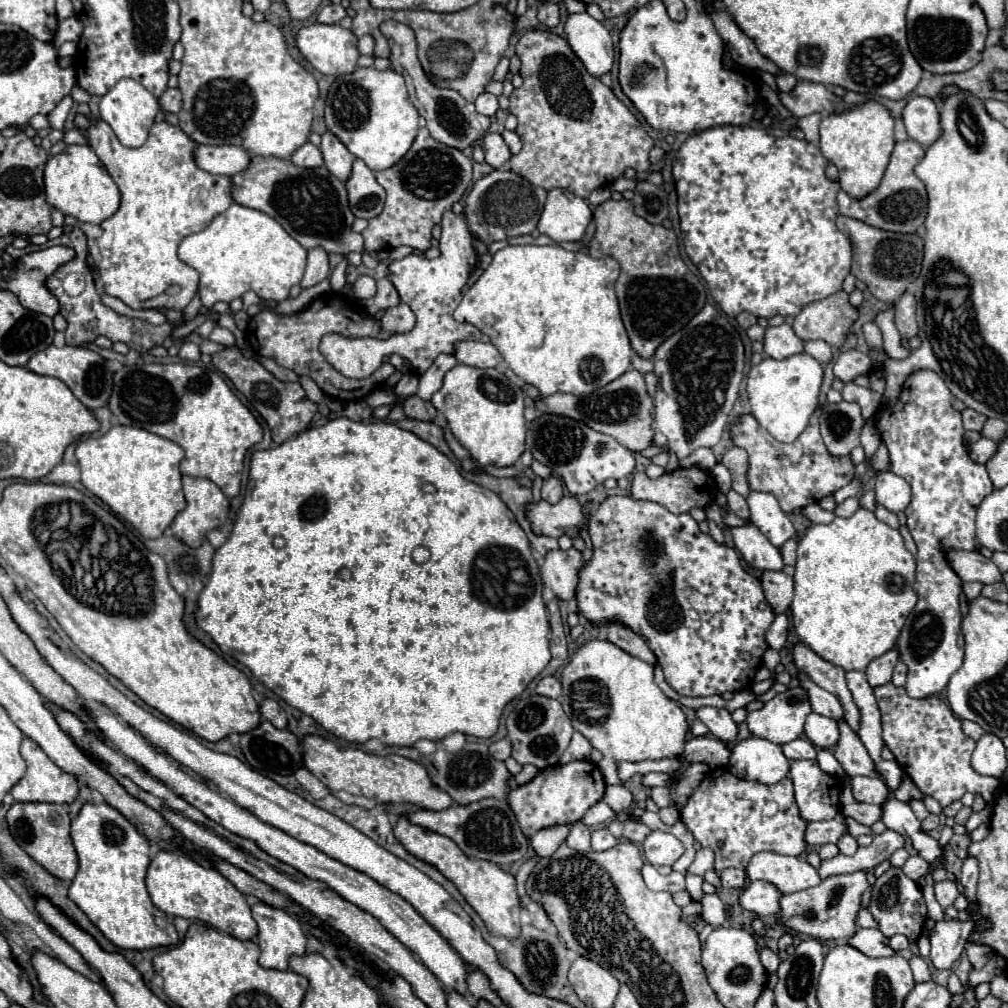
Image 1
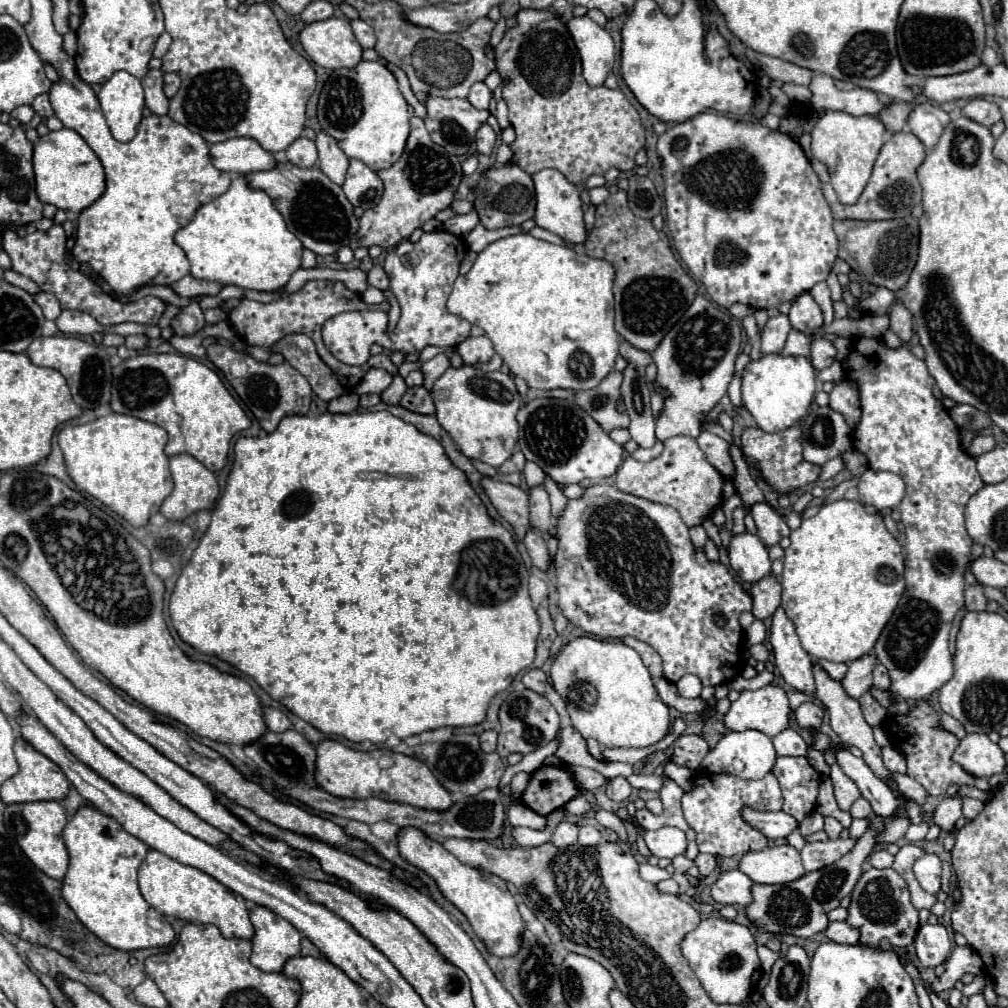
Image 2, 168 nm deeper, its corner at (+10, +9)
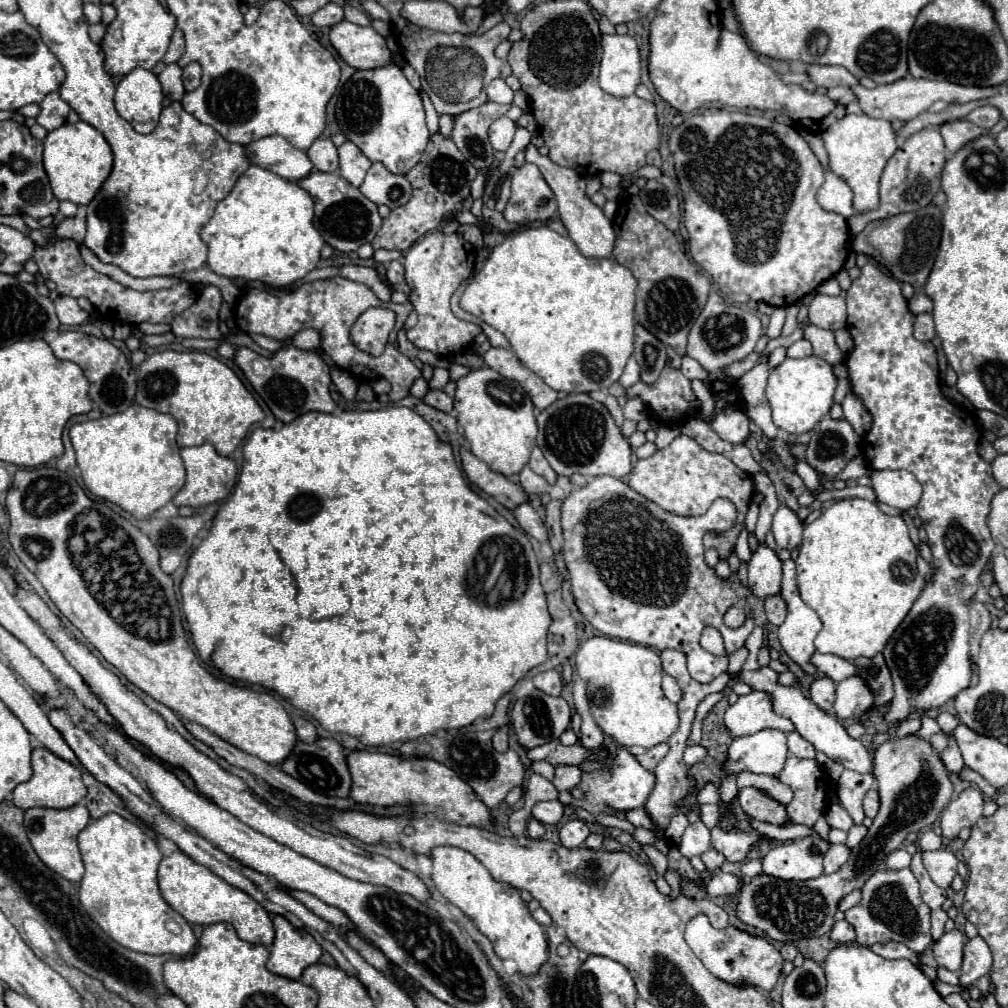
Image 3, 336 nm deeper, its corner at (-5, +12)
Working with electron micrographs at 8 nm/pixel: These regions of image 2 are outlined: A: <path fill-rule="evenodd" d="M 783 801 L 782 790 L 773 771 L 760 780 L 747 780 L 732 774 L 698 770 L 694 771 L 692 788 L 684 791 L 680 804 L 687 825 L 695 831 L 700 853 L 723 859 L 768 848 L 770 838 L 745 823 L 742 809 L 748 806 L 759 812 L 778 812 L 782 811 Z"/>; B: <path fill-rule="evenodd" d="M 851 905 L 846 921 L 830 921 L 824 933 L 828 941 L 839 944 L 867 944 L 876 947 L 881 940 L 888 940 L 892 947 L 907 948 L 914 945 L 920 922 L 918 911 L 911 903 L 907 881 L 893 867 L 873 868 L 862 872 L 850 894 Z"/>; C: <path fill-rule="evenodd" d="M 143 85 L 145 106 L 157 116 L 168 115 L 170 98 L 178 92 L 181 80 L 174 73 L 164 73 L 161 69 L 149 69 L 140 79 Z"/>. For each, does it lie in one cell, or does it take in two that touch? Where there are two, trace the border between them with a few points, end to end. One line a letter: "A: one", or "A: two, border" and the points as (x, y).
A: one
B: two, border (846, 921), (859, 933), (860, 942)
C: two, border (164, 73), (162, 90), (169, 99)

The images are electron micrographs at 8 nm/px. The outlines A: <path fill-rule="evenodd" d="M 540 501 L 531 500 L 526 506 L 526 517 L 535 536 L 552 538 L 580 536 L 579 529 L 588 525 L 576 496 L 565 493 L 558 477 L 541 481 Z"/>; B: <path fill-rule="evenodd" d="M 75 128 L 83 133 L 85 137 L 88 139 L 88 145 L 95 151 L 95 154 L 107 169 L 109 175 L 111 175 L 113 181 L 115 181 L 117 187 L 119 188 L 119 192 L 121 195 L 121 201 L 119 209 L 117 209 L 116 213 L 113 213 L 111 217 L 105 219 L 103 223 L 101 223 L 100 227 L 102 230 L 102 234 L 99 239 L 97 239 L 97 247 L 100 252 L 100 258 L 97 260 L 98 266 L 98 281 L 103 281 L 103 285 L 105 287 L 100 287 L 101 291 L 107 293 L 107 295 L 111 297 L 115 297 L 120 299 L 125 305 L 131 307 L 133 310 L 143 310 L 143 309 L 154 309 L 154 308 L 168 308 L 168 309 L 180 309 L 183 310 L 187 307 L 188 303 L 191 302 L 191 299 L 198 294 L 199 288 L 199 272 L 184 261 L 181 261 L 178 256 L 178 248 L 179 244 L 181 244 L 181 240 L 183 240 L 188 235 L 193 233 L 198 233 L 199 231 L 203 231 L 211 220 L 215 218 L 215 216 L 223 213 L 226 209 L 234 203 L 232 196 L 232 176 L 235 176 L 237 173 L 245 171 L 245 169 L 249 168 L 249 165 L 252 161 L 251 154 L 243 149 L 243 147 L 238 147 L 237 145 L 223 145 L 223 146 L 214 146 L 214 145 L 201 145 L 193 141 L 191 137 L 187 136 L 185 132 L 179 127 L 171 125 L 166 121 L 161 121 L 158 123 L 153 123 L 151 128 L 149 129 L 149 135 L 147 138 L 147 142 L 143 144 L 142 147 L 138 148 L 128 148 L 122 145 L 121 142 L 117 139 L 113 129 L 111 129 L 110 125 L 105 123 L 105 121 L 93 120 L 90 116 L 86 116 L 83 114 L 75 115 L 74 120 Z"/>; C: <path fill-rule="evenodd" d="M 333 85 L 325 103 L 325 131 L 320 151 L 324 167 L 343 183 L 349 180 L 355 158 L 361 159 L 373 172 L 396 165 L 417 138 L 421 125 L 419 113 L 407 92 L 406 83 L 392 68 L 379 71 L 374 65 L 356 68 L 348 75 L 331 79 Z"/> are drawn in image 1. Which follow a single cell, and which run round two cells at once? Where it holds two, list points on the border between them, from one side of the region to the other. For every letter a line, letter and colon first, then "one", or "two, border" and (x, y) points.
A: two, border (565, 495), (553, 503), (542, 498)
B: two, border (198, 144), (193, 151), (198, 166), (209, 172), (231, 176)
C: two, border (325, 130), (328, 129), (355, 157)

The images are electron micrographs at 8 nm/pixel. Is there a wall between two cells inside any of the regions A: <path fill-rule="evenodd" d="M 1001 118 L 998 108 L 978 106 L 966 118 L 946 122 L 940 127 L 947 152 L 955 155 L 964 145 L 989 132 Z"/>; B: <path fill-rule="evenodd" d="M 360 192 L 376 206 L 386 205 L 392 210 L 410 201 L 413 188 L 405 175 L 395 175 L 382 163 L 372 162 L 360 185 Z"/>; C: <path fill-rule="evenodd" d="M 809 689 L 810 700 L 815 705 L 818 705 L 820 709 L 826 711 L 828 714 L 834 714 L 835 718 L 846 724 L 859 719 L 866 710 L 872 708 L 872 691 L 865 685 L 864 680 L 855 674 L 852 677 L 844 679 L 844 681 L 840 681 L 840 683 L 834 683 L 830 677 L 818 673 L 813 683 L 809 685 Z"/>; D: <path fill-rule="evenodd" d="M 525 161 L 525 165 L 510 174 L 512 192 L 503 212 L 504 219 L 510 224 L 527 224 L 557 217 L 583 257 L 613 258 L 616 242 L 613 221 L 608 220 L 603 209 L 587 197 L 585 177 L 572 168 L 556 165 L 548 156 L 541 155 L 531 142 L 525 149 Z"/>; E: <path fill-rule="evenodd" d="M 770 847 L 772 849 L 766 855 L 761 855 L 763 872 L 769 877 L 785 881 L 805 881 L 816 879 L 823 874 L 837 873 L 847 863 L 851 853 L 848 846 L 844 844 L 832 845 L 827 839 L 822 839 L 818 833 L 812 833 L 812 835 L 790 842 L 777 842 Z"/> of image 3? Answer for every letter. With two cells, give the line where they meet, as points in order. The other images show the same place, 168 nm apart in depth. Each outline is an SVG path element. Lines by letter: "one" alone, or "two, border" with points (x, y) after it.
A: two, border (964, 118), (976, 124), (987, 131)
B: one
C: two, border (837, 683), (832, 705), (834, 713)
D: two, border (527, 162), (532, 162), (537, 167), (553, 192), (557, 205), (557, 216)
E: two, border (830, 844), (823, 855), (822, 868), (824, 873)

